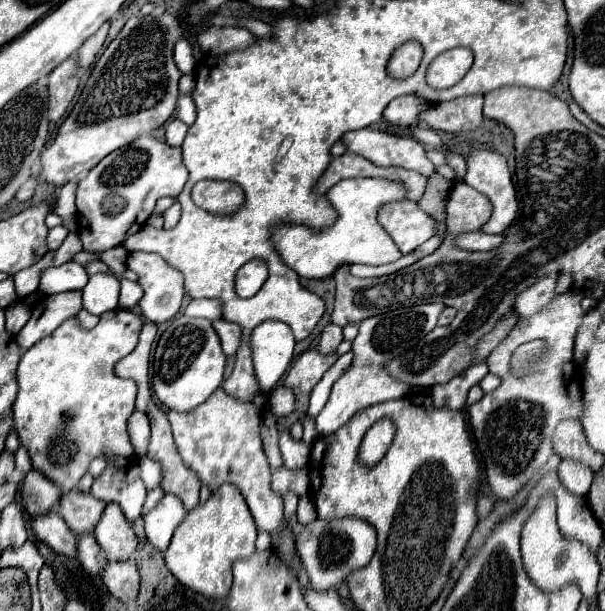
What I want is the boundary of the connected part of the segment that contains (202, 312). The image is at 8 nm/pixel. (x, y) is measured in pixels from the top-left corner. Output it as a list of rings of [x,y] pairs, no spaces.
[[[193,299],[187,309],[185,315],[189,317],[205,317],[209,321],[215,321],[221,317],[221,303],[217,299]]]

